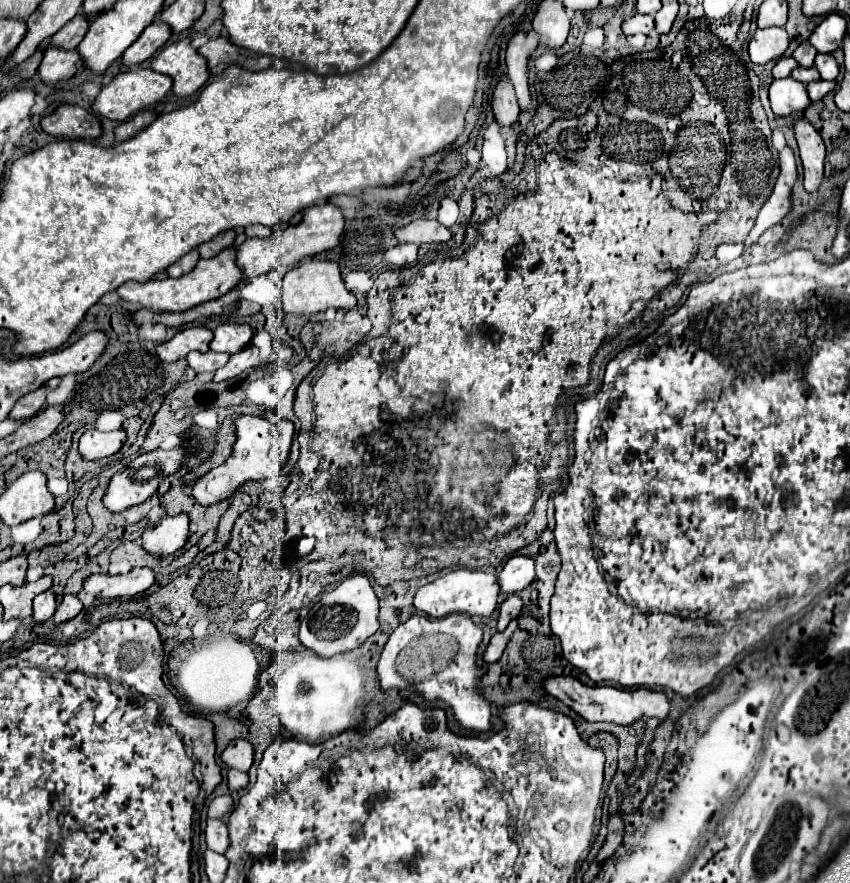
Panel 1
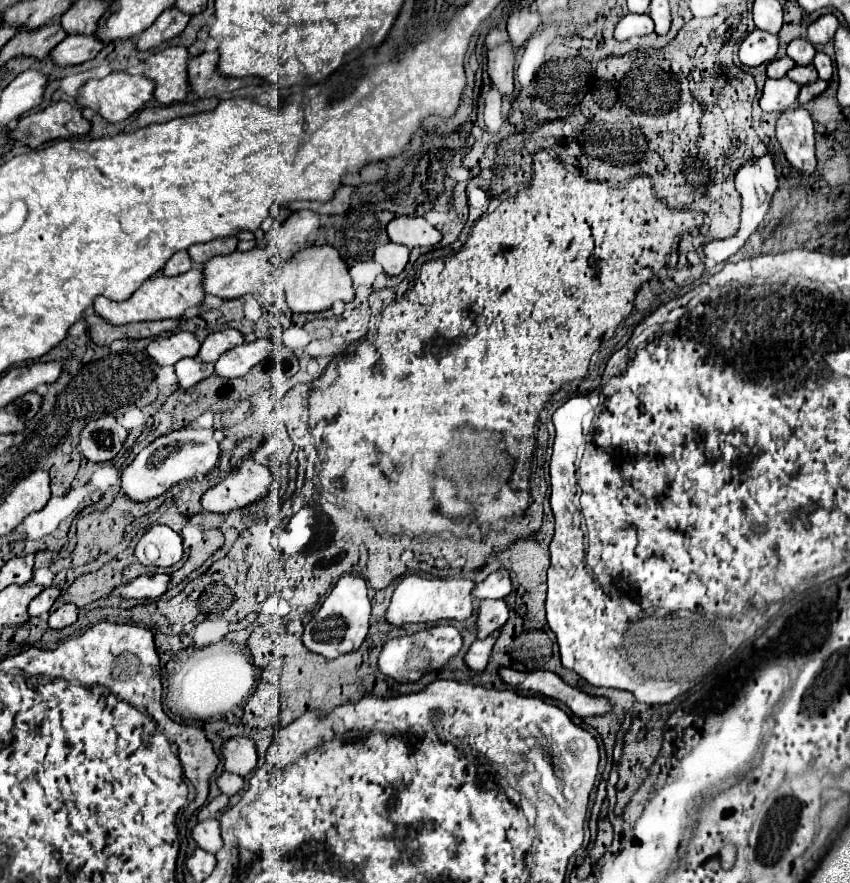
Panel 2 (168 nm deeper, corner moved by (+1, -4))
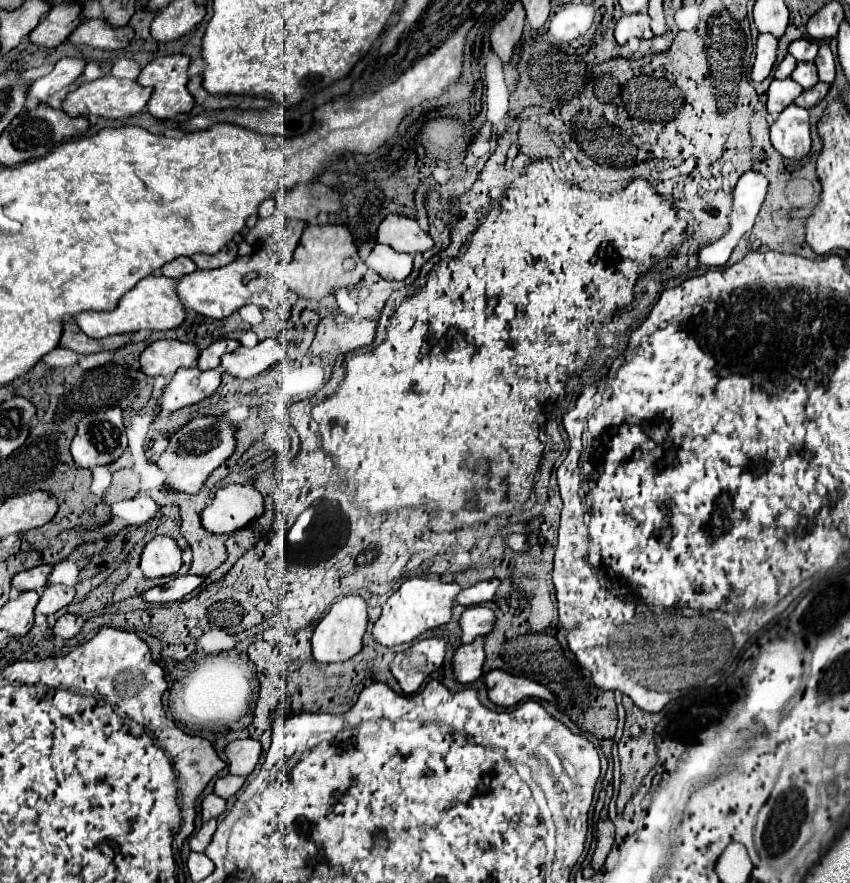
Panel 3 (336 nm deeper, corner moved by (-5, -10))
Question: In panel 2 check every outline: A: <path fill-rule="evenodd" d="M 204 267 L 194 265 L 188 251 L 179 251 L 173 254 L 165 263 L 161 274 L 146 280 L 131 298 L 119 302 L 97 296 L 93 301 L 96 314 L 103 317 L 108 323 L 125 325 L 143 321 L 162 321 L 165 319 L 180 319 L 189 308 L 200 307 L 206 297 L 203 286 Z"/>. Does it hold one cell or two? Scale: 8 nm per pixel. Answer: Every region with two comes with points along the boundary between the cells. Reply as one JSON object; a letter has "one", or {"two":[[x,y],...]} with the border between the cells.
{"A":{"two":[[194,266],[178,275],[168,276],[161,274]]}}

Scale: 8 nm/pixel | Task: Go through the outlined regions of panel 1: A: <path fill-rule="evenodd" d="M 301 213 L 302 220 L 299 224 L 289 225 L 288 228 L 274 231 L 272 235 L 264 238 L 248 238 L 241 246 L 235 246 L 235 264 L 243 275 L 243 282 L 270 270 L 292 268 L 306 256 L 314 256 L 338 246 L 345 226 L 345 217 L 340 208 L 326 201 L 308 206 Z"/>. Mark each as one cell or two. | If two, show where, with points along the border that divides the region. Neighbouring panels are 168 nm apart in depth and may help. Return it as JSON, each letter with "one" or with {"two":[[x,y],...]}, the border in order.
{"A":"one"}

